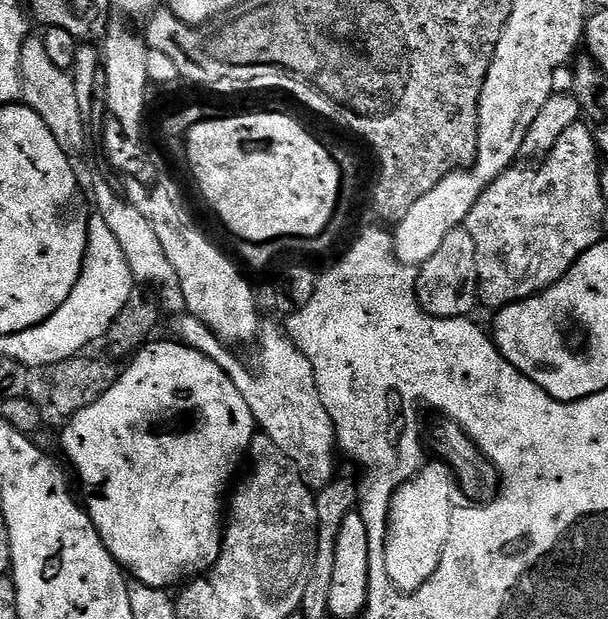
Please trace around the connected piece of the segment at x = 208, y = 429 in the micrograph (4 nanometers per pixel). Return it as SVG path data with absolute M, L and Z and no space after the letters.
M179 341L156 342L145 343L129 362L133 363L125 371L123 368L119 372L115 385L105 395L98 397L94 405L82 409L82 413L67 420L63 424L62 432L64 431L64 451L68 454L69 461L76 466L76 471L84 482L84 491L88 494L88 503L86 502L88 516L96 526L96 531L102 537L106 549L135 582L145 583L148 587L172 589L179 579L188 581L193 577L199 577L218 561L222 542L222 516L226 511L226 496L230 491L228 482L231 481L232 474L239 469L240 462L245 462L248 447L252 444L253 437L257 435L258 428L255 417L250 413L250 405L246 405L246 397L238 393L232 378L217 363L210 361L210 357L198 353L193 347L187 347L185 343Z

